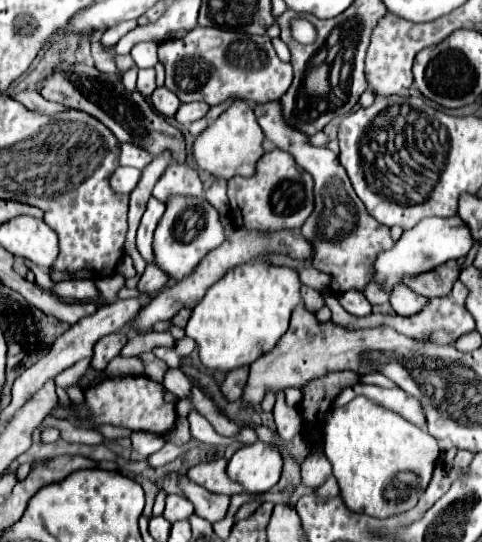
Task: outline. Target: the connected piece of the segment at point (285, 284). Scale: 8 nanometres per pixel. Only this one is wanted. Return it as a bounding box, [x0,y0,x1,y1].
[186,263,300,371]

